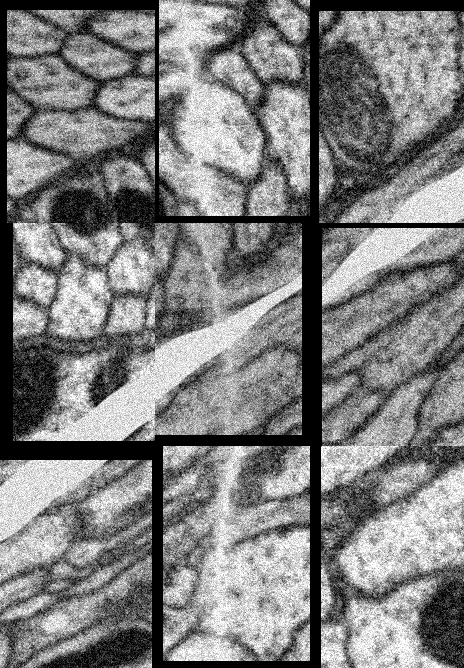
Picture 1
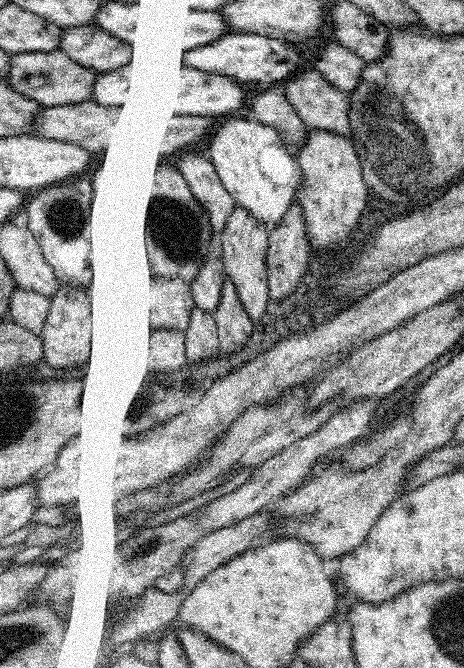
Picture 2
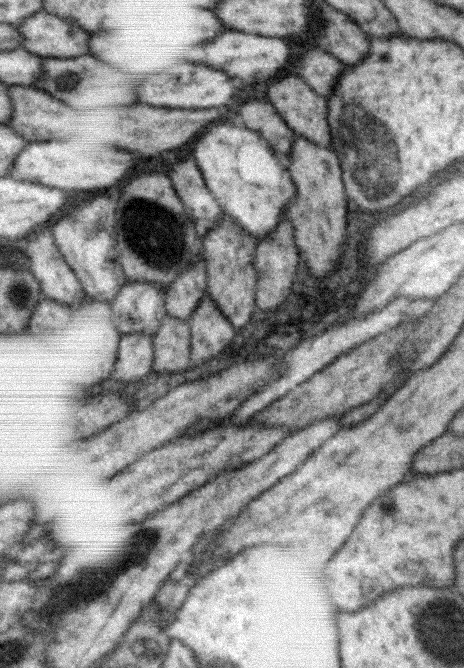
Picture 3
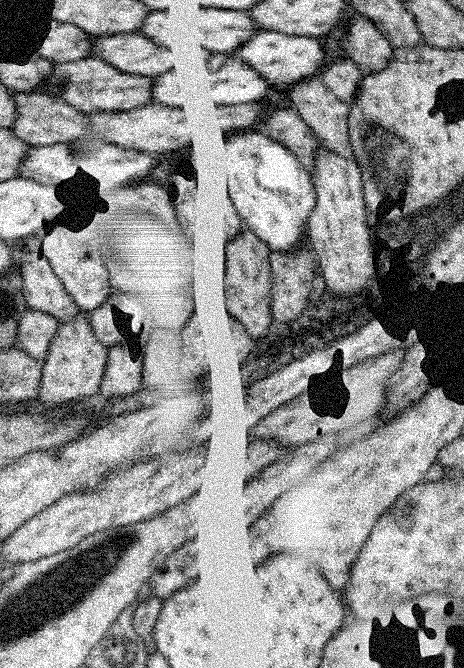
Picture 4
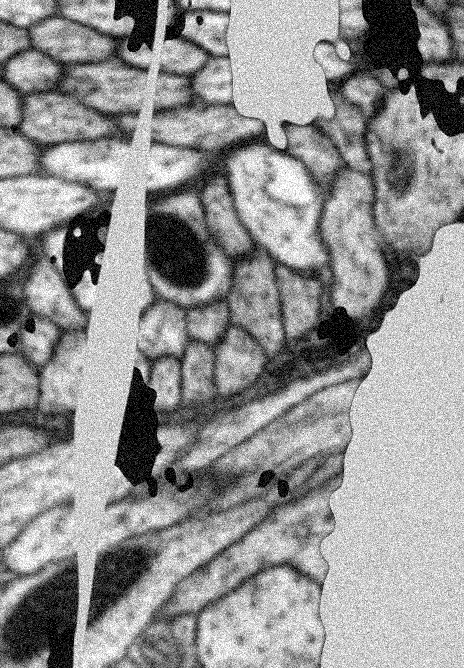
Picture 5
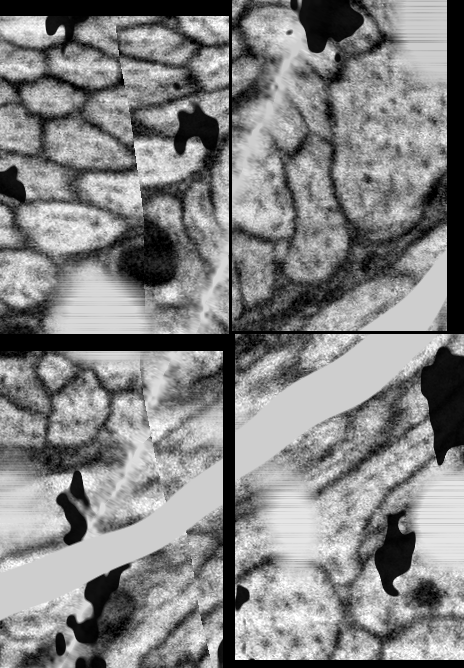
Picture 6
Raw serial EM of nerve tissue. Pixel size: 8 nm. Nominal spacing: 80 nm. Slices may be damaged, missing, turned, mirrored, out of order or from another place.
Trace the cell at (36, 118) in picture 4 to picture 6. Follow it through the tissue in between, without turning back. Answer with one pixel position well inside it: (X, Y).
(72, 142)

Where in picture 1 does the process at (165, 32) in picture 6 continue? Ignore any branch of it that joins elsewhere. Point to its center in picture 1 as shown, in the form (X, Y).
(97, 59)

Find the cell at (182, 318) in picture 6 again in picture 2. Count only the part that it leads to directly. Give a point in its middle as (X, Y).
(207, 289)

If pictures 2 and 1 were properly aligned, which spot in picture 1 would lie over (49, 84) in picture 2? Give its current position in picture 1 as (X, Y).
(64, 90)

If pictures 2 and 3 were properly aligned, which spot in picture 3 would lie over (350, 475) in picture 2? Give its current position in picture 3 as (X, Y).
(328, 472)

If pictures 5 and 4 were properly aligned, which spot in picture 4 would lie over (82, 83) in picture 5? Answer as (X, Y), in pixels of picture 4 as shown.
(85, 86)

